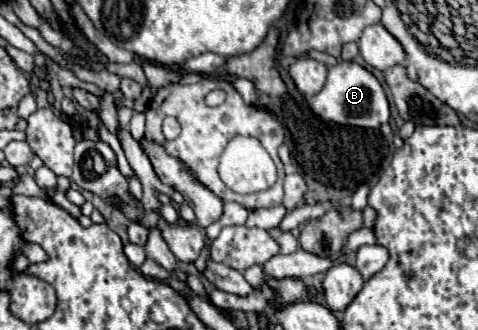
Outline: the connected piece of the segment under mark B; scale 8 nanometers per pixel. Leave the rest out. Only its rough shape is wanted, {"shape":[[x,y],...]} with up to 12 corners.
{"shape":[[349,60],[309,98],[327,122],[379,128],[389,102],[379,80]]}

